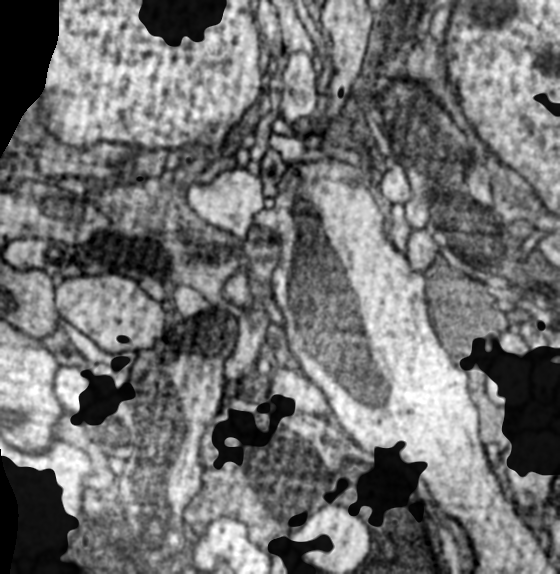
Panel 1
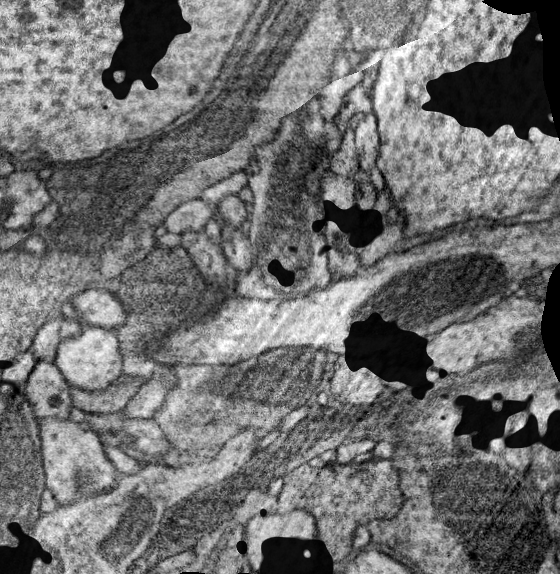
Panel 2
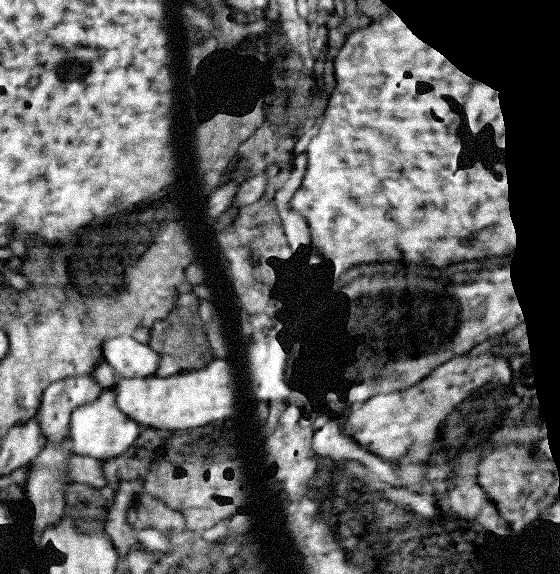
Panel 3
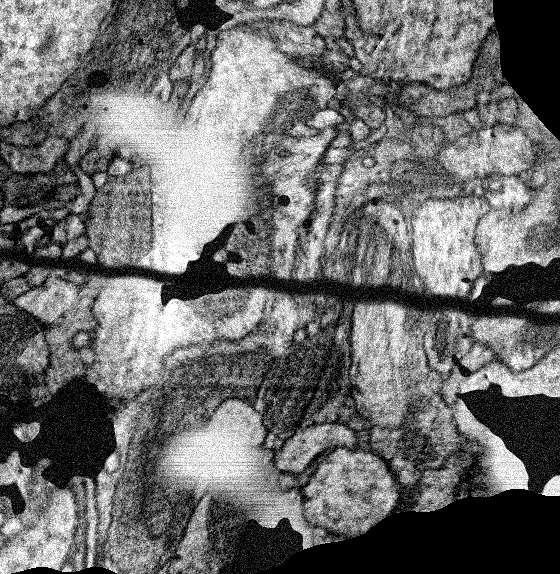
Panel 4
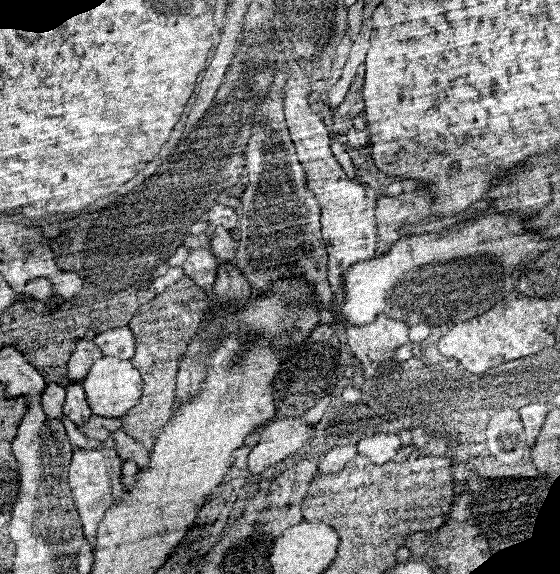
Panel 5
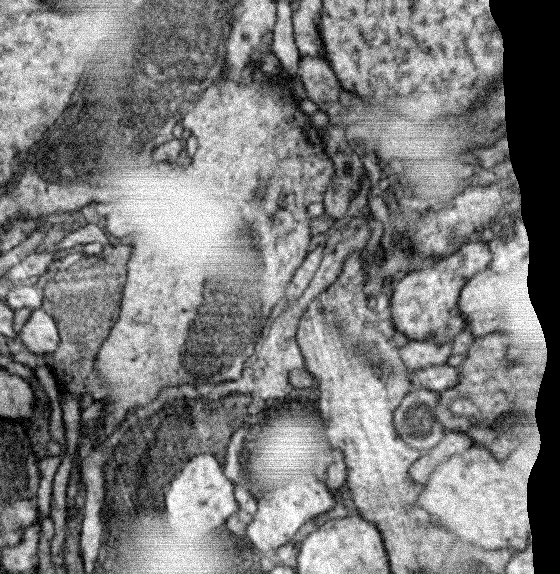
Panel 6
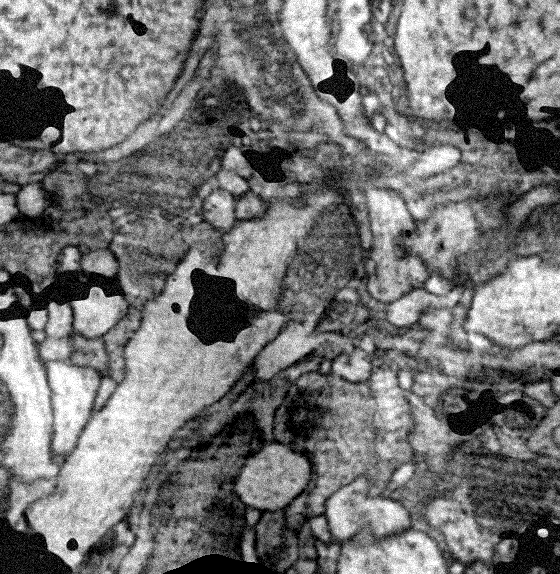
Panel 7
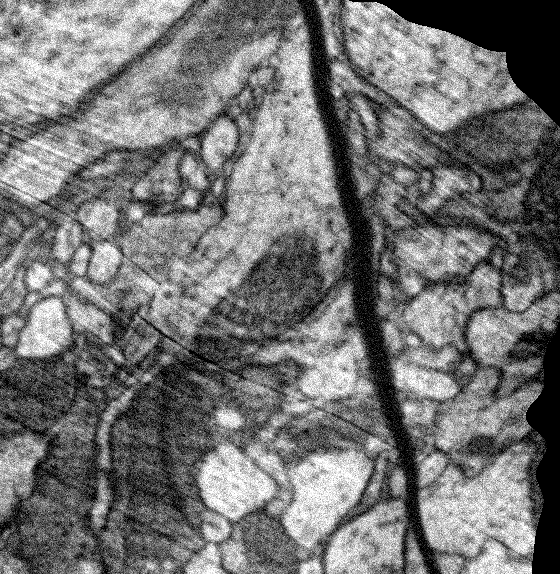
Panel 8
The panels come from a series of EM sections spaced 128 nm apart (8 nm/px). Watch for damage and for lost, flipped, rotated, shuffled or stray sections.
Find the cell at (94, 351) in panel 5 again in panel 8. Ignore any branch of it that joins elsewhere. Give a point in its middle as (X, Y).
(98, 219)

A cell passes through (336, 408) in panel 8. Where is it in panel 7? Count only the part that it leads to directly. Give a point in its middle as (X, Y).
(345, 430)

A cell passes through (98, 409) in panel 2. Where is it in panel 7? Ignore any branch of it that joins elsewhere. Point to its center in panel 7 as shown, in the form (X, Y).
(63, 350)

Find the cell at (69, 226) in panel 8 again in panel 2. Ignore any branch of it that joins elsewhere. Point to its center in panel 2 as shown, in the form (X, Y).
(46, 392)

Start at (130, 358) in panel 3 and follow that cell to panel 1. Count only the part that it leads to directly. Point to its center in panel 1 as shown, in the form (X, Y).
(508, 344)

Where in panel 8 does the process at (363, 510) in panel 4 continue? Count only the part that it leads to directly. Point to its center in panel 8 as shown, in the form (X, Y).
(359, 562)

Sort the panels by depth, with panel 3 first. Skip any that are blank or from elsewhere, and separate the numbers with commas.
3, 2, 5, 7, 1, 4, 6, 8

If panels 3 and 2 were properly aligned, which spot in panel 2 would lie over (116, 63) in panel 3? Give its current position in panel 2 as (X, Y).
(112, 0)

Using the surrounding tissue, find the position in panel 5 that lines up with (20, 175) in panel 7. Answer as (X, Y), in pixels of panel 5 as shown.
(28, 260)

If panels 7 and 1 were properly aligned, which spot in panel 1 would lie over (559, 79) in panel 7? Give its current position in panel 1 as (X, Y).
(96, 105)

